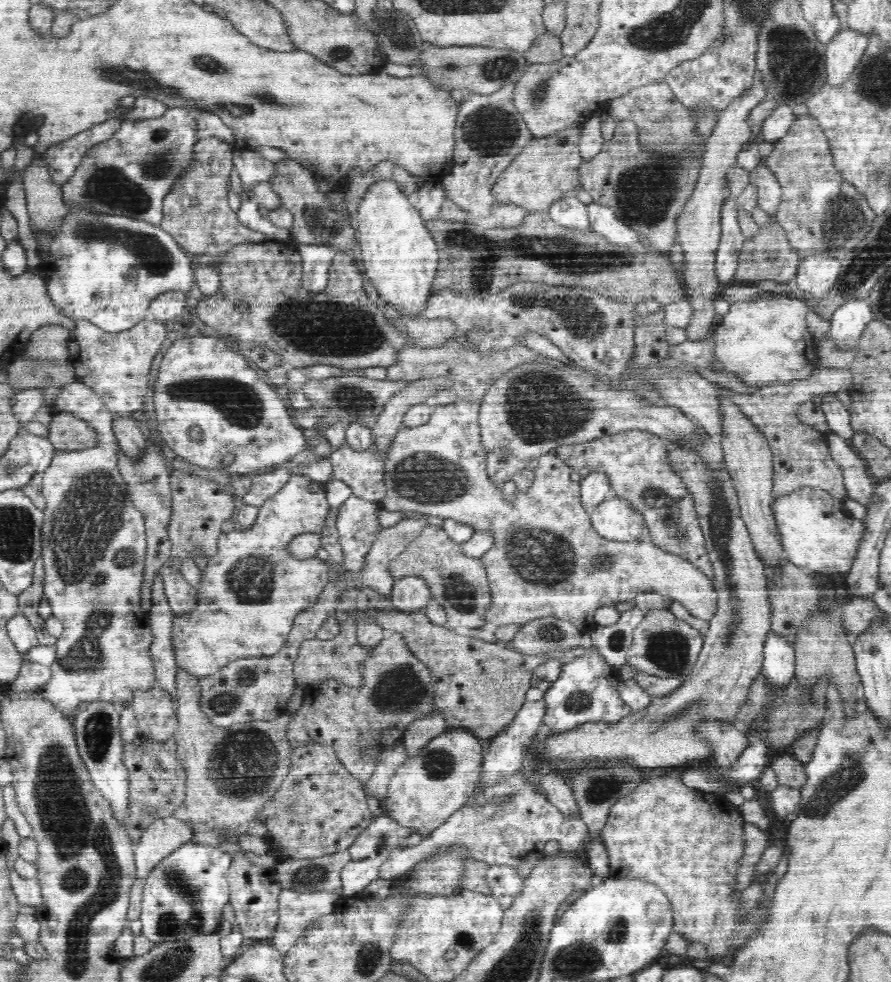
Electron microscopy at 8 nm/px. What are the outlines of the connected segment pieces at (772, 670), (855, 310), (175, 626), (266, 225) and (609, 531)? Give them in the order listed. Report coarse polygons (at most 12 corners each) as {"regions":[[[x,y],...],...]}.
{"regions":[[[771,630],[761,674],[783,690],[795,676],[795,647]],[[848,300],[832,314],[830,339],[859,345],[873,320],[868,300]],[[293,473],[253,527],[220,533],[195,606],[172,618],[199,679],[281,649],[331,580],[299,534],[324,488]],[[251,199],[236,211],[240,223],[265,234],[285,242],[291,231],[275,226]],[[610,496],[589,510],[592,528],[616,542],[648,542],[640,511]]]}

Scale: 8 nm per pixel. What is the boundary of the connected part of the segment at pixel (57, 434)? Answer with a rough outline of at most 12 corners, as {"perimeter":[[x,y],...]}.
{"perimeter":[[55,414],[47,439],[55,450],[84,450],[97,442],[74,415]]}

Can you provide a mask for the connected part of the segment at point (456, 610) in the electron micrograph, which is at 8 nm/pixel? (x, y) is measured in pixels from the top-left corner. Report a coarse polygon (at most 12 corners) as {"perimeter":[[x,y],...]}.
{"perimeter":[[426,525],[390,562],[395,580],[420,575],[445,627],[488,627],[480,559]]}

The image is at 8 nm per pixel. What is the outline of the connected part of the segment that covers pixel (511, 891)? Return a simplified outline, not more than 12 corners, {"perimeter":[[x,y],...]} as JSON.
{"perimeter":[[489,865],[491,895],[504,910],[524,888],[516,866]]}

